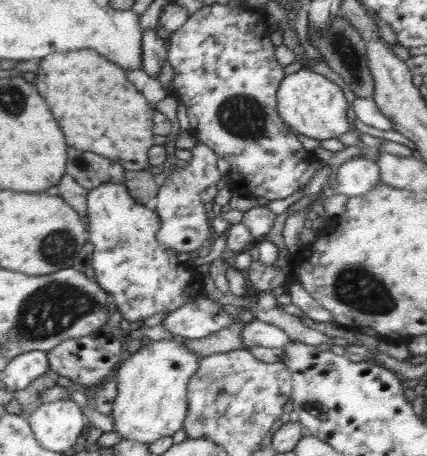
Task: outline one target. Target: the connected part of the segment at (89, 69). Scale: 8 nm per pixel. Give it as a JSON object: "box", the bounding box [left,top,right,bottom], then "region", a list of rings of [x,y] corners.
{"box":[34,49,155,171],"region":[[[93,49],[57,51],[40,60],[36,77],[34,84],[37,92],[44,99],[48,93],[48,107],[58,121],[62,133],[66,135],[66,143],[70,147],[103,155],[117,161],[128,171],[140,171],[148,167],[148,152],[154,145],[152,126],[155,108],[136,91],[123,68]]]}

